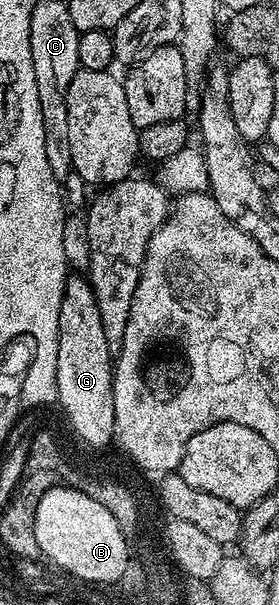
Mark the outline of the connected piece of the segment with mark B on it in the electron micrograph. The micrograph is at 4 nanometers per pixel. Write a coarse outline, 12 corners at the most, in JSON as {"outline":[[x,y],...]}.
{"outline":[[83,488],[45,489],[40,545],[80,577],[116,577],[128,539]]}

